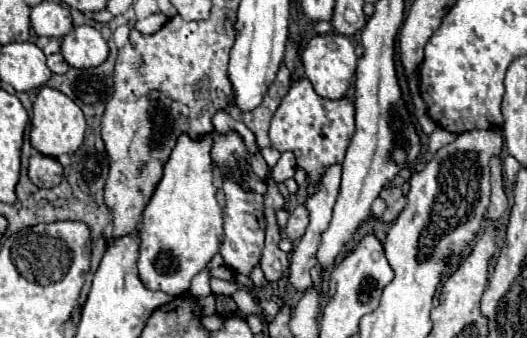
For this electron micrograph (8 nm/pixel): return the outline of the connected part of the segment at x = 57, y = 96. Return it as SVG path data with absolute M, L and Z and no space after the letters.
M42 87L34 101L34 115L32 115L32 125L30 125L32 147L48 157L58 157L62 153L72 155L80 149L84 141L84 131L86 131L86 119L84 119L82 109L62 91L52 89L52 87Z

